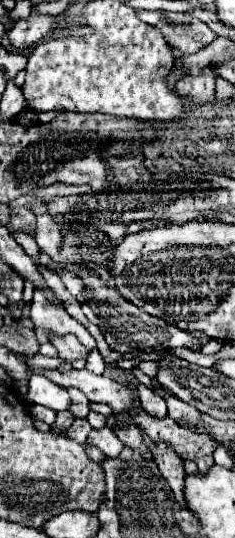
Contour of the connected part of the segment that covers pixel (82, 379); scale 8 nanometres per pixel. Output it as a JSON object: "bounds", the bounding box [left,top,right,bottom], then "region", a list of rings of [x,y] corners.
{"bounds":[31,369,139,415],"region":[[[31,369],[35,373],[45,375],[49,381],[69,389],[69,387],[77,387],[79,391],[85,393],[85,397],[93,403],[107,403],[115,413],[127,415],[129,407],[139,405],[137,395],[133,389],[129,389],[127,385],[103,377],[103,375],[95,375],[87,369],[69,369],[69,371],[57,371],[57,369]]]}

